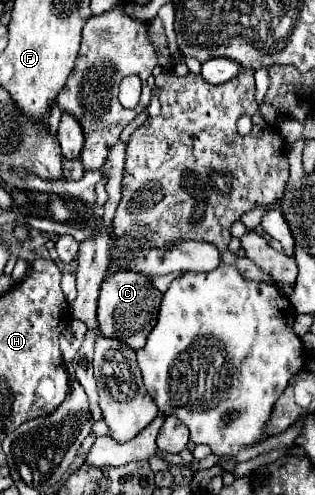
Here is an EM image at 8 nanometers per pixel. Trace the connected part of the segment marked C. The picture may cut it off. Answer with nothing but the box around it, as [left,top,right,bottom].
[97,271,163,351]

